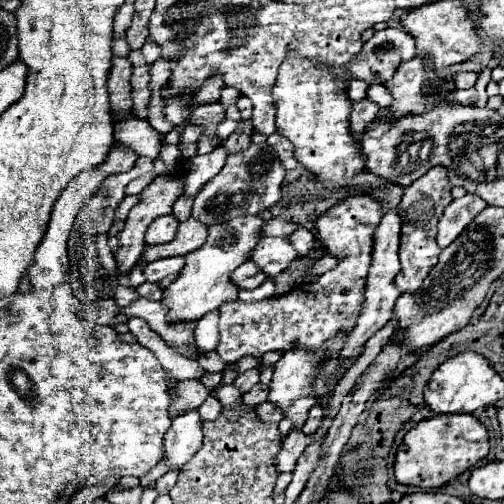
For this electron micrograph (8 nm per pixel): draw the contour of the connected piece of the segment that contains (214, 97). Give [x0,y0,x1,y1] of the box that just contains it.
[196,74,224,104]

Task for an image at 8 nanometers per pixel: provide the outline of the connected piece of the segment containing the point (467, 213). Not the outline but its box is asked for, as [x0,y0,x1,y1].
[438,194,488,248]

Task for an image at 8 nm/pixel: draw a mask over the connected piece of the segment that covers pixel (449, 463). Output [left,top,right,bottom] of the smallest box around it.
[394,414,490,488]

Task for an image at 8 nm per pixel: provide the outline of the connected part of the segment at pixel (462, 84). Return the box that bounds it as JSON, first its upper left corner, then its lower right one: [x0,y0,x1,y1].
[456,72,478,88]

